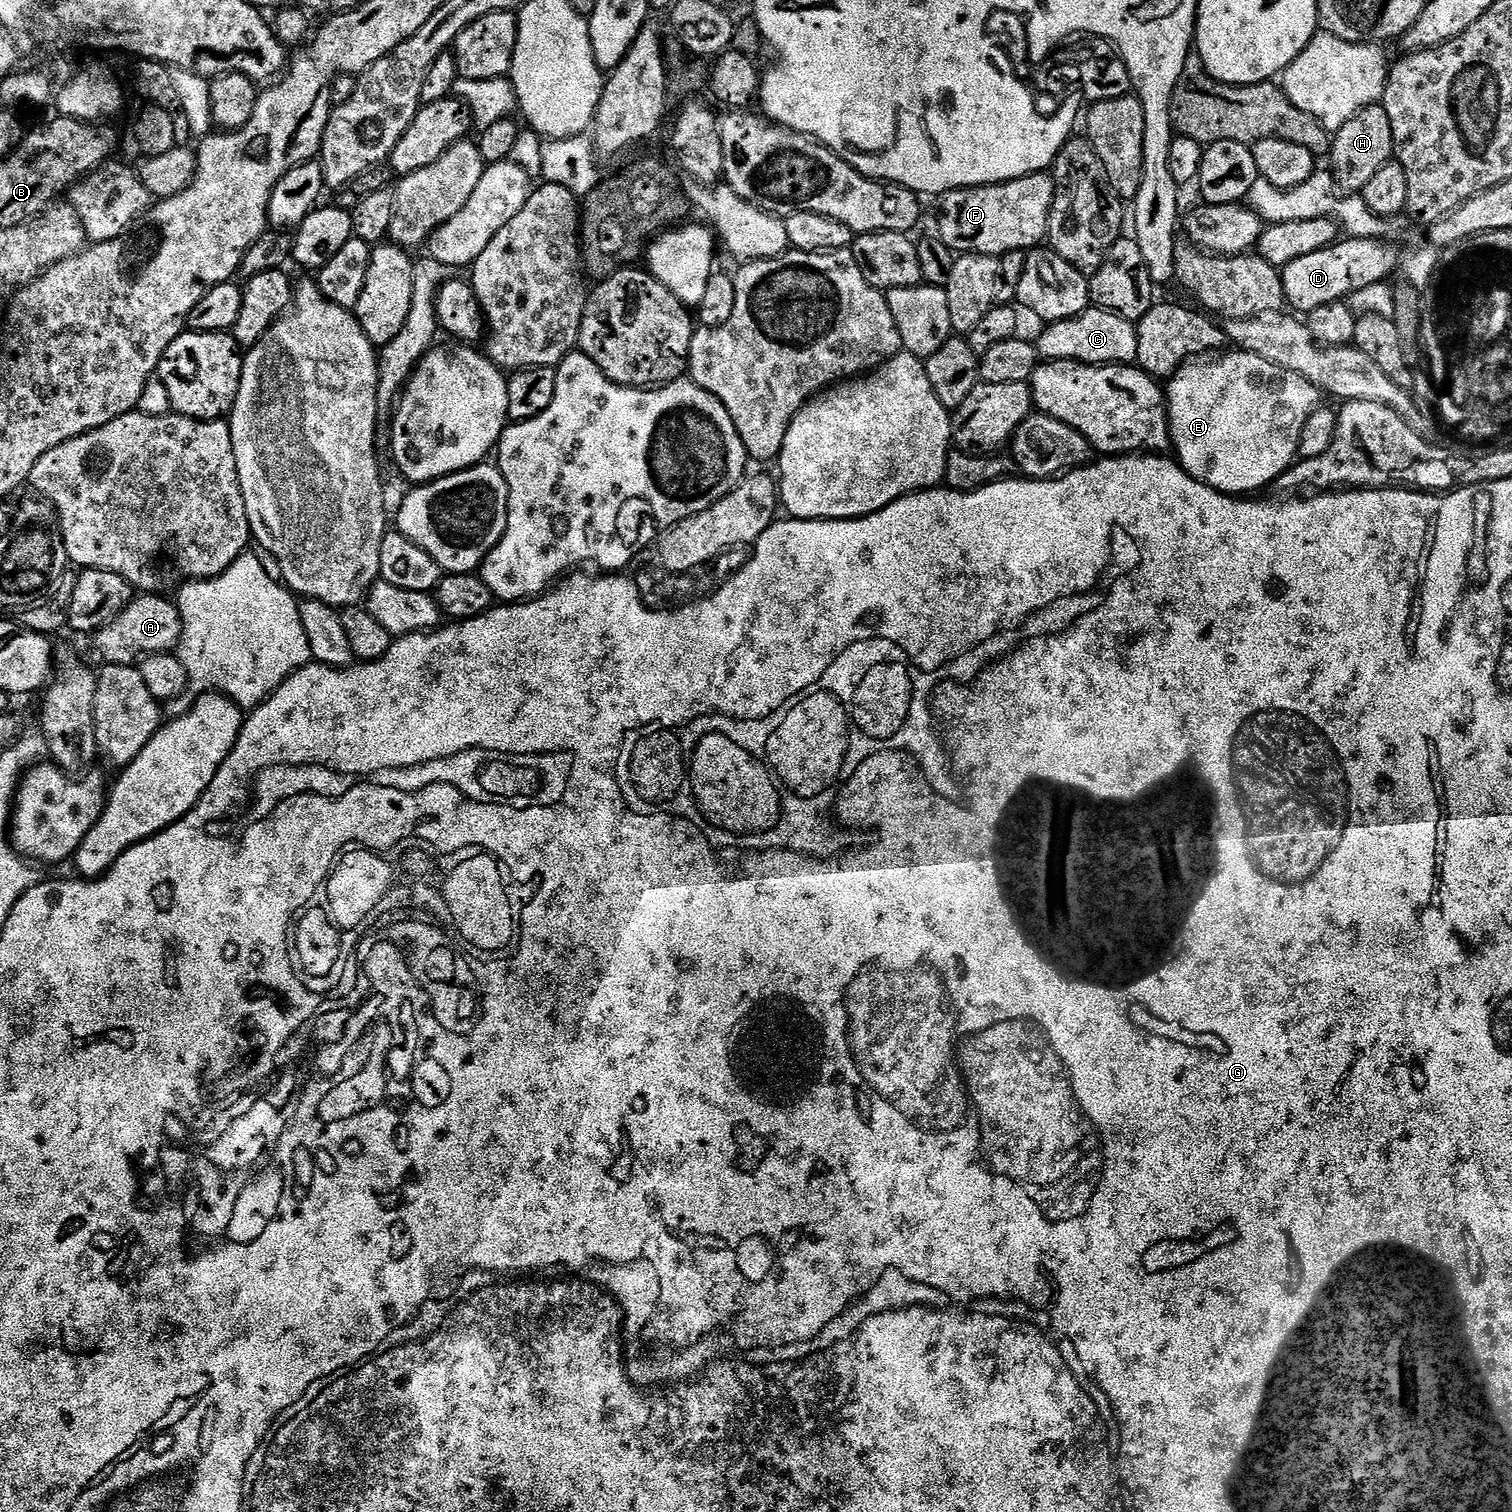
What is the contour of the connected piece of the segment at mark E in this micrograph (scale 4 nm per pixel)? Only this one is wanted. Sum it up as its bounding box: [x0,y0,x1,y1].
[1166,350,1322,494]

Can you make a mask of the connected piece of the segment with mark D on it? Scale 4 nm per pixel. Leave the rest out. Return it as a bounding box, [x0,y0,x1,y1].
[1281,237,1399,313]

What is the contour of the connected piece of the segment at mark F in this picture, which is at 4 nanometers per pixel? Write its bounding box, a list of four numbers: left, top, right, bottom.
[938,171,1056,258]

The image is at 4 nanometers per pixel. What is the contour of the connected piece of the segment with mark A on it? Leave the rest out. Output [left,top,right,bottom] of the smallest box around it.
[95,594,182,664]

